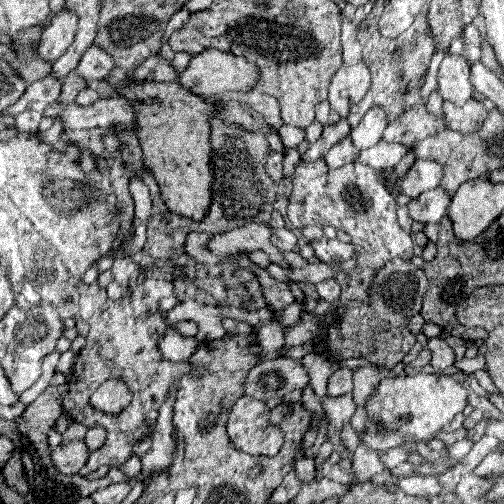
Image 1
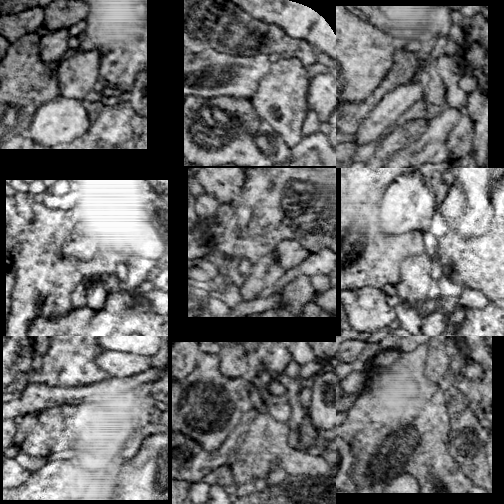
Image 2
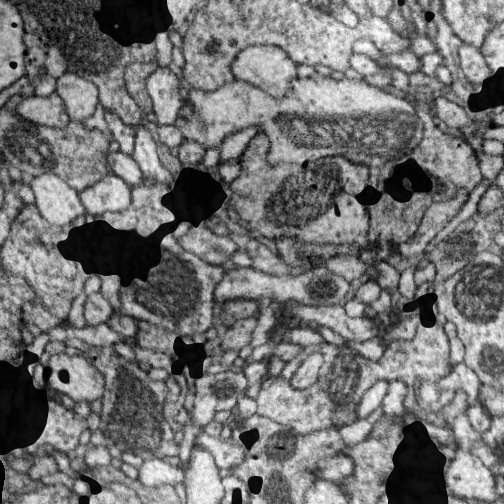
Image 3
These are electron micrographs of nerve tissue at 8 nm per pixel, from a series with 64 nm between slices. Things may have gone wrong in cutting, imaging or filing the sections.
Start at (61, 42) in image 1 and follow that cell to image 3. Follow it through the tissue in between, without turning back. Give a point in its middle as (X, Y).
(472, 66)

